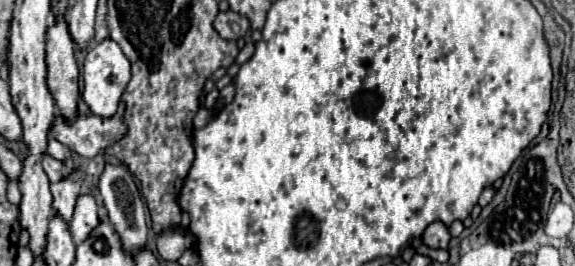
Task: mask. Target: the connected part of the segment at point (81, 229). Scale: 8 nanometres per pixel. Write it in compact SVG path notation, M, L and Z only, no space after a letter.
M90 194L80 196L78 202L76 202L76 208L74 208L72 224L70 224L70 232L72 232L74 244L84 242L90 236L90 232L94 230L96 224L98 224L98 206L96 206L96 200Z

